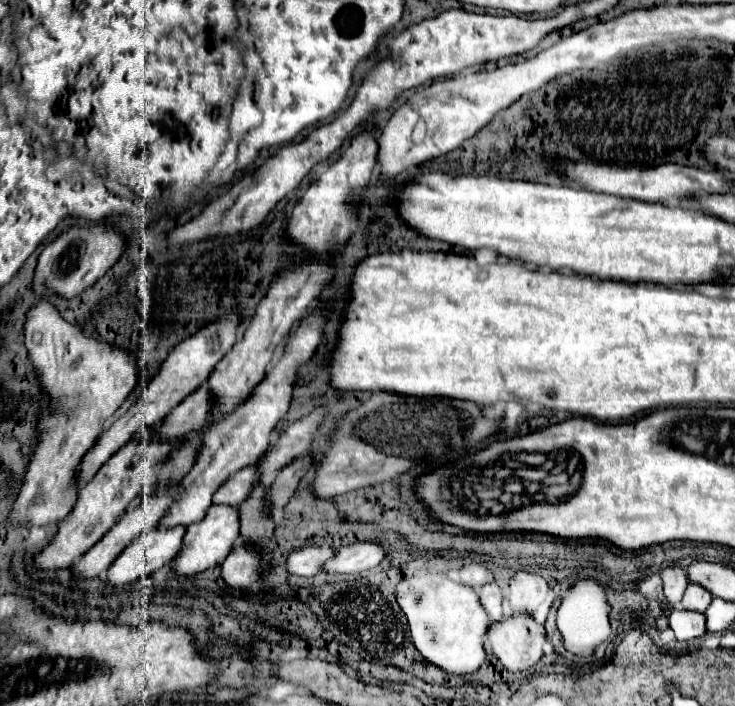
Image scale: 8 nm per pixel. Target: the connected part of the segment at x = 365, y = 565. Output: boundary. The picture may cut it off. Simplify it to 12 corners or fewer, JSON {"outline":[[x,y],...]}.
{"outline":[[355,542],[335,552],[325,574],[351,574],[377,566],[383,546]]}

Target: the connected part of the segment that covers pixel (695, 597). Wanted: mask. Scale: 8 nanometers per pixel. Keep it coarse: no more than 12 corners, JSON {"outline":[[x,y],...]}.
{"outline":[[689,584],[681,608],[705,612],[713,596],[699,584]]}

